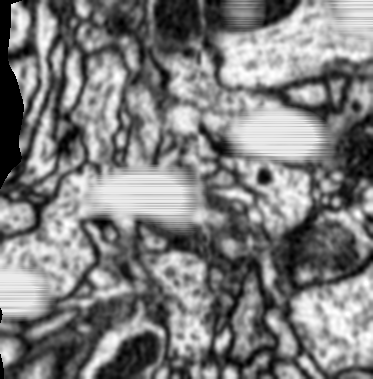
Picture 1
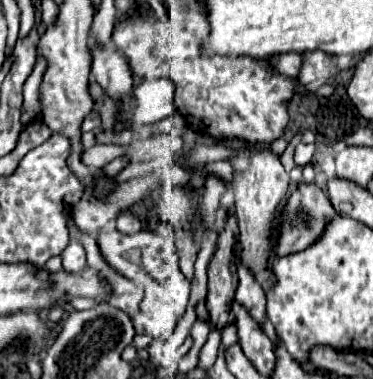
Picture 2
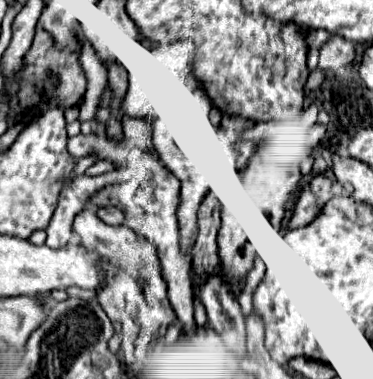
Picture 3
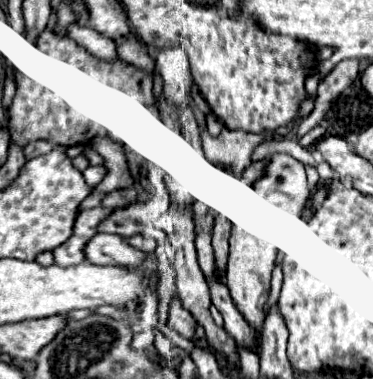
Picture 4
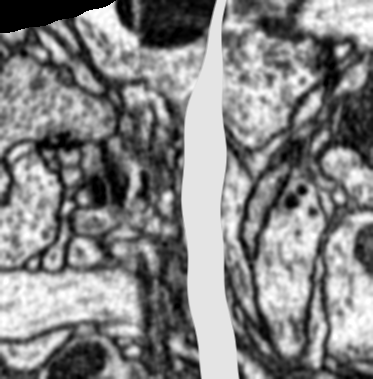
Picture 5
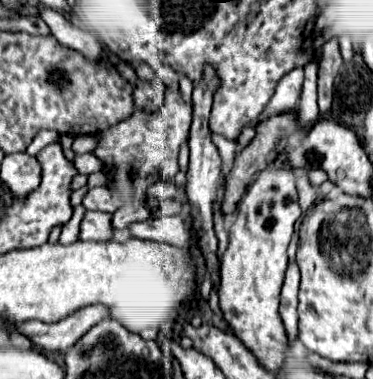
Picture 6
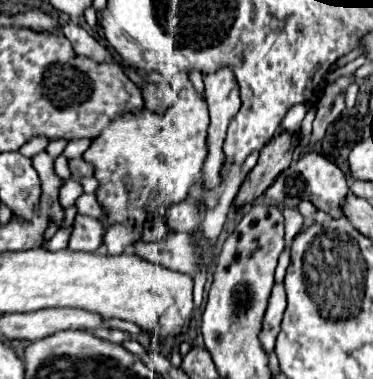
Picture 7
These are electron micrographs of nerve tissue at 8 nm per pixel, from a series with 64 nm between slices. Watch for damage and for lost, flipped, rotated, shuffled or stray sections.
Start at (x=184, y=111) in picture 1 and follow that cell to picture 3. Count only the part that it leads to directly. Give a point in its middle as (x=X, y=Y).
(x=173, y=61)

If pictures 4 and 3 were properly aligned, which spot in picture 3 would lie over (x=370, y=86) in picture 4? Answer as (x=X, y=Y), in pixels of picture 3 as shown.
(x=370, y=72)

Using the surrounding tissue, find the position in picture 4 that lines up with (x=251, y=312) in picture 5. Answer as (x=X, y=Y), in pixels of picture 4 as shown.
(x=224, y=308)

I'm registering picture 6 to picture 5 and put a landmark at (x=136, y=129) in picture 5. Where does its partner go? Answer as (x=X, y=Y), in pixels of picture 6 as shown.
(x=152, y=116)

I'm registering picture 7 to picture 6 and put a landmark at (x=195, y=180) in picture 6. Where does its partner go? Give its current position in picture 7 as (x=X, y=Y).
(x=196, y=202)

